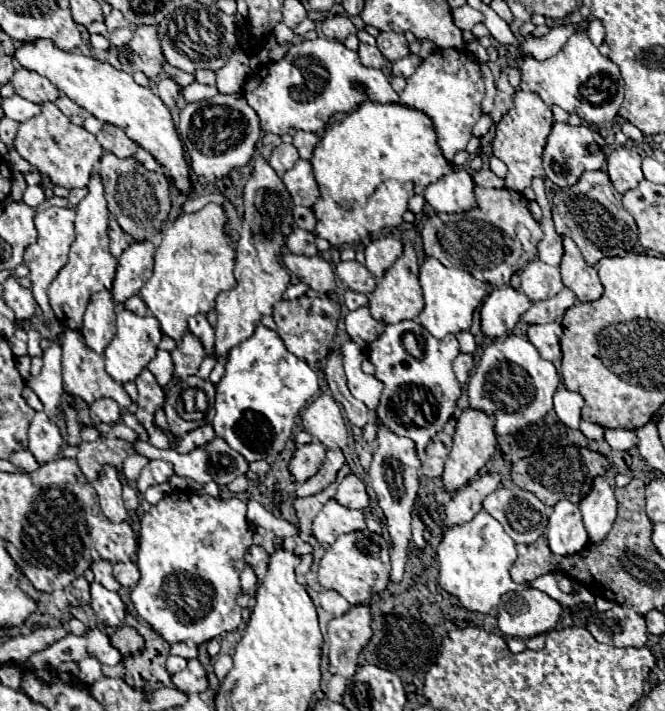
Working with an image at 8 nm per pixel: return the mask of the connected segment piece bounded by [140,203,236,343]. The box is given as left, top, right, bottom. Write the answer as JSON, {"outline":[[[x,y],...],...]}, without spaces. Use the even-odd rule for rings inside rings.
{"outline":[[[210,203],[204,209],[200,209],[198,213],[180,215],[174,221],[174,225],[164,233],[164,239],[162,239],[160,247],[156,249],[154,275],[140,289],[140,297],[144,299],[144,303],[148,305],[152,315],[160,321],[162,333],[172,337],[176,343],[180,343],[182,335],[188,331],[188,319],[192,315],[198,315],[198,313],[206,315],[210,309],[214,309],[218,293],[236,287],[236,279],[234,279],[234,247],[232,247],[230,239],[224,233],[224,223],[226,223],[224,209],[220,205]]]}

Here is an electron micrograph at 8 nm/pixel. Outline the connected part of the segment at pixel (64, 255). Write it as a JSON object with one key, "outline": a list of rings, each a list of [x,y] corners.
{"outline":[[[50,207],[50,209],[38,211],[36,217],[34,217],[34,223],[36,223],[36,229],[38,229],[38,241],[36,241],[36,245],[30,245],[30,247],[24,251],[24,263],[28,265],[28,269],[30,269],[30,279],[32,279],[32,293],[34,293],[34,299],[38,301],[38,305],[40,305],[42,311],[44,311],[44,317],[46,317],[46,321],[48,321],[48,327],[50,327],[50,331],[52,331],[54,341],[58,341],[58,333],[62,331],[62,327],[60,327],[58,321],[54,319],[54,313],[52,313],[52,309],[50,309],[50,305],[48,305],[46,289],[48,289],[48,285],[54,281],[54,277],[58,275],[58,271],[68,263],[68,249],[70,249],[70,245],[72,245],[74,239],[76,239],[74,217],[76,217],[76,211],[70,209],[70,207]]]}

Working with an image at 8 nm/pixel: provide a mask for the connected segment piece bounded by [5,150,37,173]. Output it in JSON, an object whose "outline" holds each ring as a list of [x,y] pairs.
{"outline":[[[16,150],[9,151],[5,156],[5,161],[8,163],[12,172],[20,171],[20,173],[36,172],[37,170],[26,160],[24,160]]]}

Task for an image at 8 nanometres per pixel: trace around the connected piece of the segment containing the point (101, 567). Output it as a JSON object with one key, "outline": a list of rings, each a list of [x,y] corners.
{"outline":[[[94,561],[92,571],[94,571],[96,581],[102,583],[108,591],[118,591],[118,589],[122,587],[122,585],[112,577],[112,563],[108,563],[108,561]]]}

